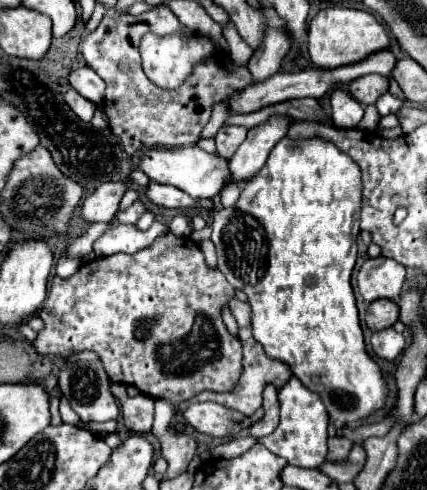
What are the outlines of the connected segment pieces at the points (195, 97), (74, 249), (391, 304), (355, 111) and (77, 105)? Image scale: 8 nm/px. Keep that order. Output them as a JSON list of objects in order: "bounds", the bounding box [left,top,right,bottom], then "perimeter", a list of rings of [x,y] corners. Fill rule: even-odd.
[{"bounds":[80,6,252,156],"perimeter":[[[158,6],[140,16],[118,14],[114,8],[110,8],[106,10],[100,26],[92,34],[88,34],[80,44],[80,52],[84,54],[86,64],[94,68],[96,74],[106,82],[104,110],[110,120],[110,130],[116,138],[120,138],[124,150],[130,156],[156,146],[174,148],[196,144],[204,126],[208,124],[210,106],[214,104],[214,100],[222,100],[222,96],[230,96],[230,92],[236,92],[240,86],[246,88],[246,84],[252,82],[248,68],[232,74],[218,60],[218,64],[206,62],[182,86],[174,90],[162,90],[152,84],[140,64],[140,38],[148,30],[164,34],[174,32],[176,28],[180,28],[180,22],[166,6]]]},{"bounds":[68,224,108,258],"perimeter":[[[90,224],[90,228],[68,246],[70,258],[84,258],[92,252],[92,244],[108,230],[108,224]]]},{"bounds":[366,300,400,332],"perimeter":[[[374,300],[366,312],[366,326],[372,332],[386,330],[398,322],[400,306],[394,300]]]},{"bounds":[332,88,364,128],"perimeter":[[[342,88],[332,92],[332,120],[336,128],[358,128],[364,116],[362,106]]]},{"bounds":[64,88,96,122],"perimeter":[[[72,88],[64,94],[64,100],[66,100],[66,104],[74,110],[74,114],[76,114],[78,118],[82,118],[82,120],[86,120],[86,122],[92,120],[96,106],[94,106],[90,100],[86,100],[84,96],[78,96],[78,92],[74,92]]]}]

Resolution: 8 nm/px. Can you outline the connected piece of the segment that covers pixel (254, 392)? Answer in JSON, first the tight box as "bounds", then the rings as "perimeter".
{"bounds":[180,298,292,416],"perimeter":[[[232,298],[228,306],[230,306],[234,318],[238,320],[238,338],[240,338],[242,348],[244,348],[244,358],[242,358],[244,370],[242,370],[242,376],[240,376],[240,380],[238,380],[238,384],[236,384],[232,390],[228,390],[228,392],[204,390],[204,392],[196,394],[194,398],[182,402],[182,404],[180,404],[180,410],[182,410],[182,412],[184,412],[192,402],[206,402],[206,400],[212,400],[212,402],[218,402],[218,404],[222,404],[222,406],[234,408],[234,410],[242,412],[244,416],[254,416],[254,412],[256,412],[256,408],[258,408],[258,400],[256,400],[256,398],[260,398],[260,394],[264,392],[264,386],[266,386],[266,384],[274,384],[276,390],[280,390],[280,388],[286,384],[286,380],[292,376],[292,372],[290,372],[290,368],[288,368],[286,364],[282,364],[282,362],[278,362],[278,360],[268,360],[268,356],[262,352],[262,346],[252,338],[252,332],[250,332],[250,304],[248,304],[248,302],[242,302],[242,300],[238,300],[238,298]]]}

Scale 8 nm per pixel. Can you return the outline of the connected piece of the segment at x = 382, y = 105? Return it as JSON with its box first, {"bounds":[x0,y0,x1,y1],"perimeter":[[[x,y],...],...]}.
{"bounds":[376,92,404,116],"perimeter":[[[384,92],[384,94],[378,98],[378,102],[376,102],[376,108],[378,108],[380,116],[394,114],[394,112],[398,112],[398,108],[402,108],[402,106],[404,106],[404,100],[400,100],[398,96],[394,96],[394,94],[390,94],[390,92]]]}

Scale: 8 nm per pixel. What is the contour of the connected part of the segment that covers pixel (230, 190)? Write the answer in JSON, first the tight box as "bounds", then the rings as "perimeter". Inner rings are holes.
{"bounds":[220,184,241,208],"perimeter":[[[227,184],[220,193],[221,204],[224,208],[234,207],[241,193],[236,184]]]}

